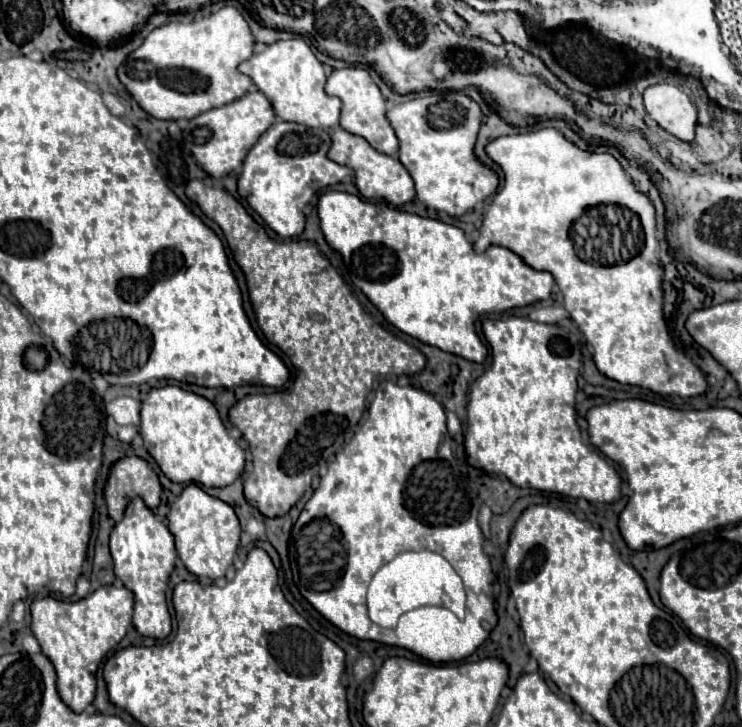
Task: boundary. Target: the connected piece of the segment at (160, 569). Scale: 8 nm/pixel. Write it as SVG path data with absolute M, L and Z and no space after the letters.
M136 497L126 507L124 519L116 523L110 533L110 551L114 559L116 577L134 593L134 627L146 637L166 639L172 631L172 619L168 613L164 591L176 561L174 535L162 521L154 517L154 513L144 505L144 501Z

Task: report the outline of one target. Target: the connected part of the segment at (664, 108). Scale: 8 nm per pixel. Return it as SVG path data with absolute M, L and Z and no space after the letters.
M672 83L650 85L644 91L644 105L648 115L668 133L682 141L694 139L696 129L696 107L688 93Z

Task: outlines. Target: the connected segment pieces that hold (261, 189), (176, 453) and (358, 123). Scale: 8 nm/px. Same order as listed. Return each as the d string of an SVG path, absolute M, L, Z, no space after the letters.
M278 119L248 151L238 177L238 193L280 237L298 237L306 225L304 207L312 201L318 189L340 183L344 177L352 175L350 167L328 159L330 143L330 129L312 129Z
M176 385L152 389L142 401L140 435L148 453L156 459L164 475L174 483L226 487L234 483L244 471L246 453L236 443L236 439L228 435L214 403Z
M358 65L336 69L328 77L326 93L336 95L342 101L342 117L340 117L342 129L346 129L348 133L364 137L380 153L386 153L386 155L398 153L398 137L396 137L390 121L386 119L386 99L380 97L380 89L372 81L368 69Z

